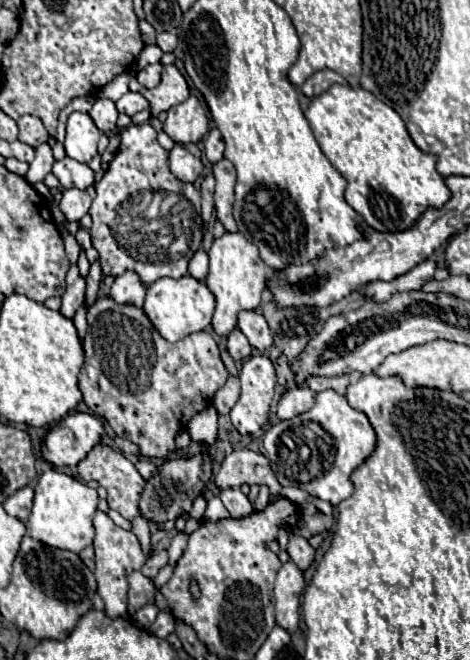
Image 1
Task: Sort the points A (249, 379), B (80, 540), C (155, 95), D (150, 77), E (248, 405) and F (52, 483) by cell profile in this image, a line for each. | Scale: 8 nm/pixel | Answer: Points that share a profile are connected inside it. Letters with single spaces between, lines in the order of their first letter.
A E
B F
C
D

